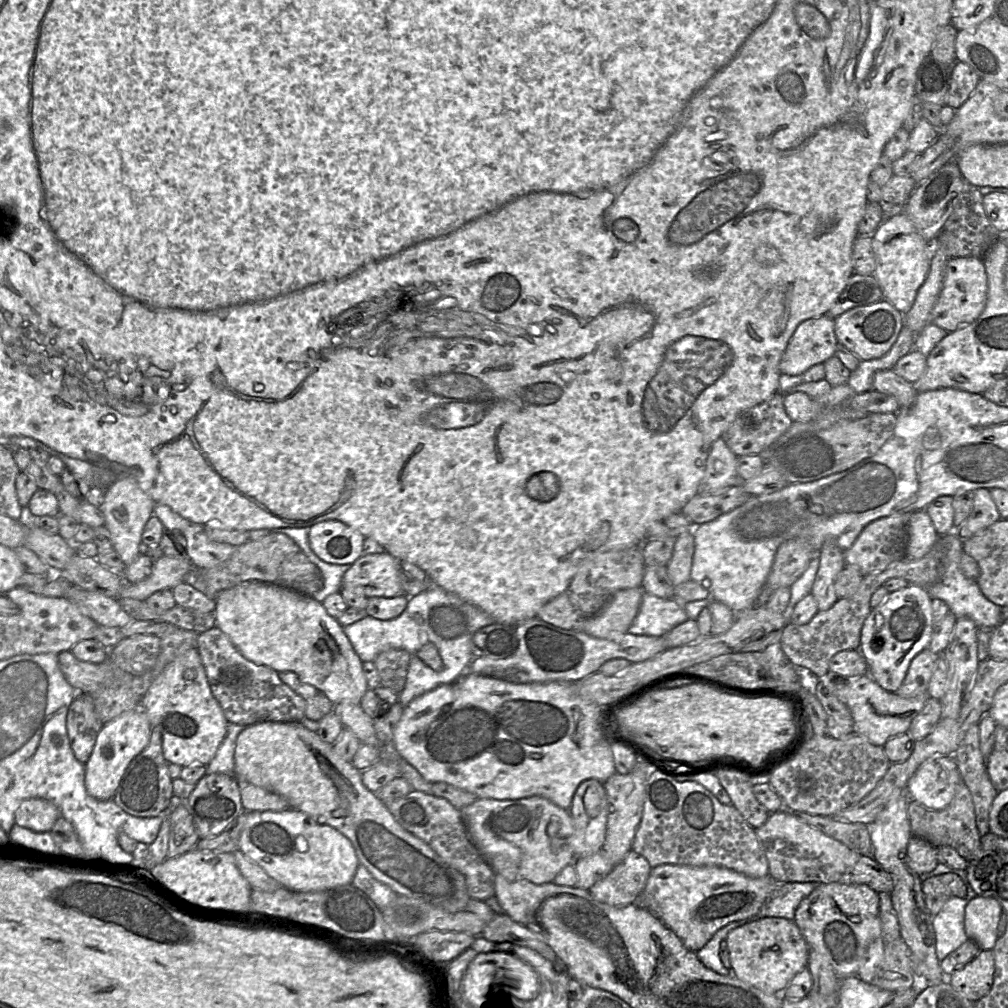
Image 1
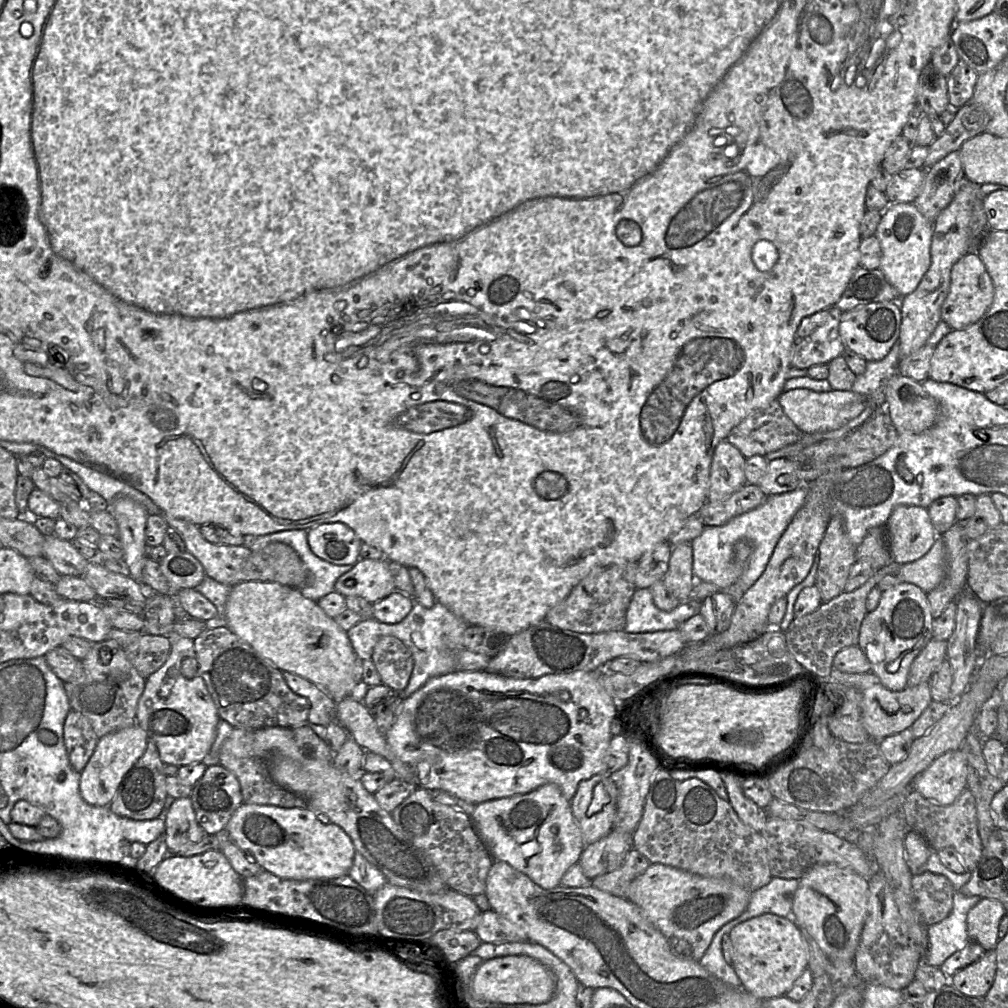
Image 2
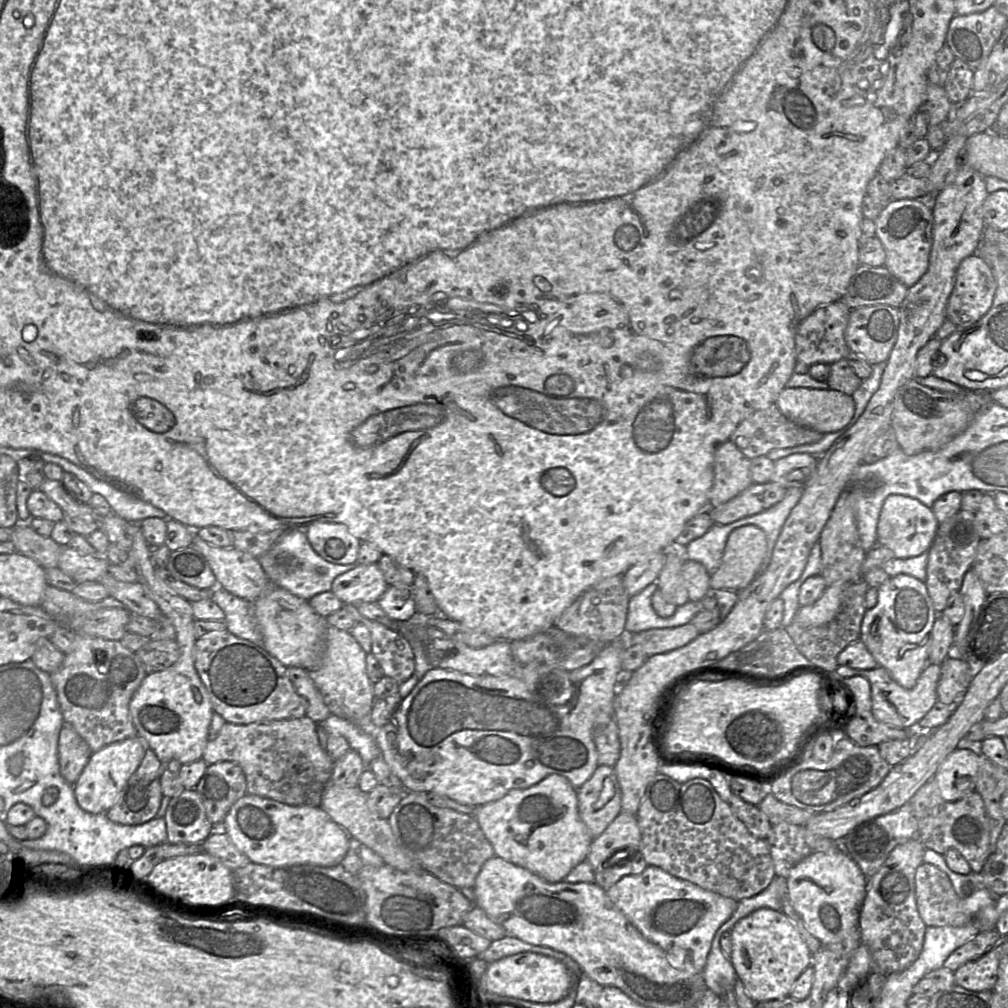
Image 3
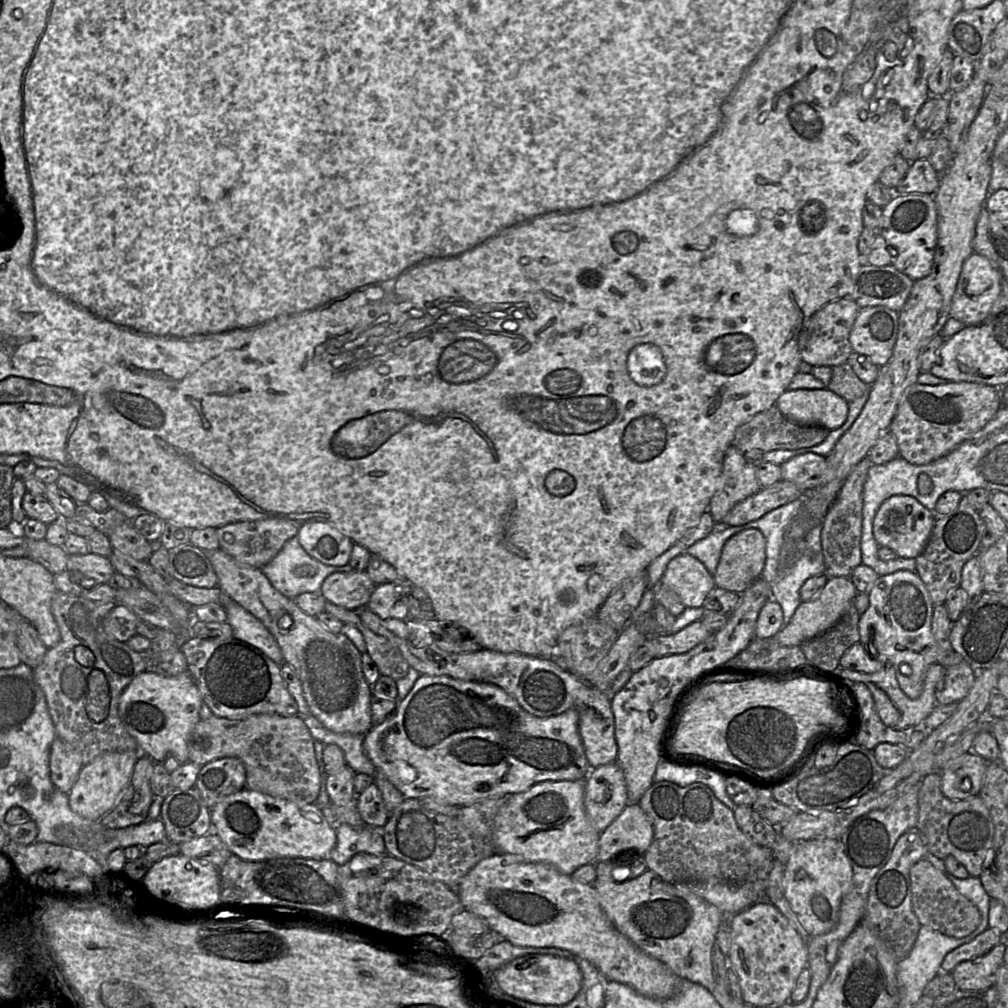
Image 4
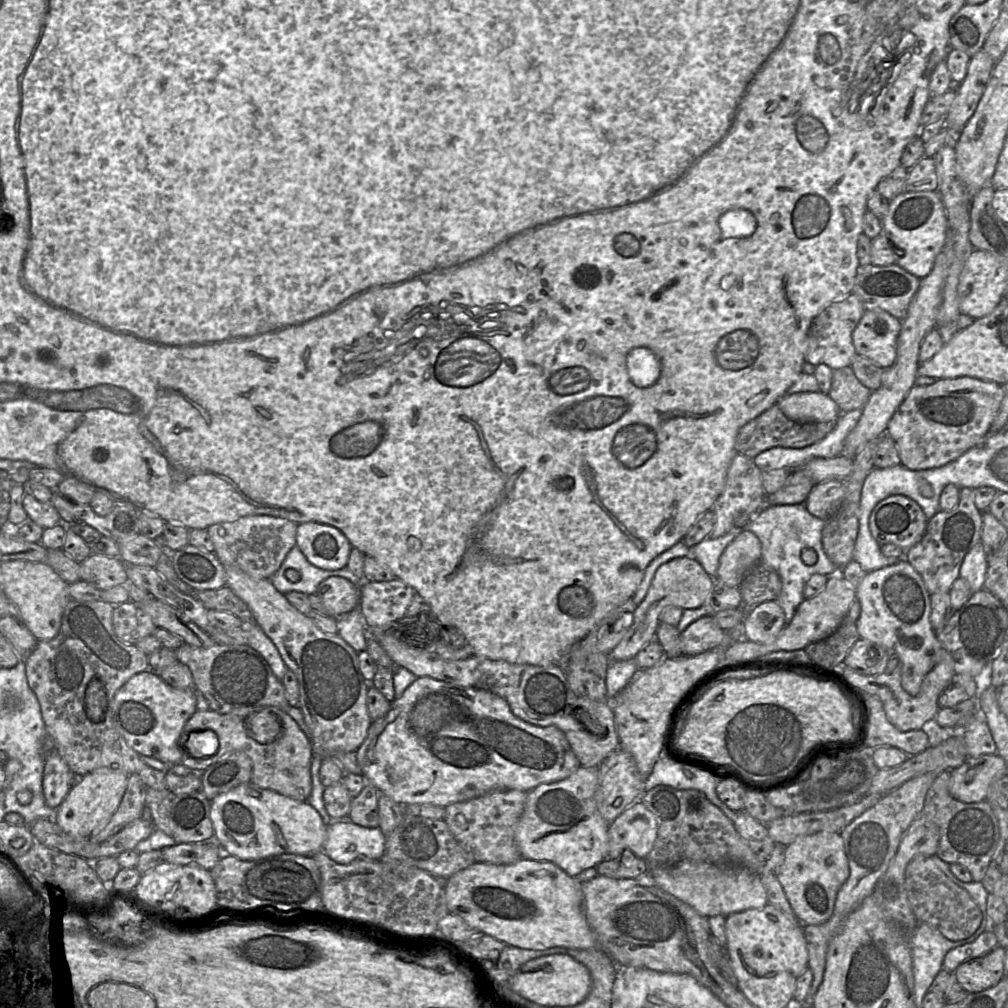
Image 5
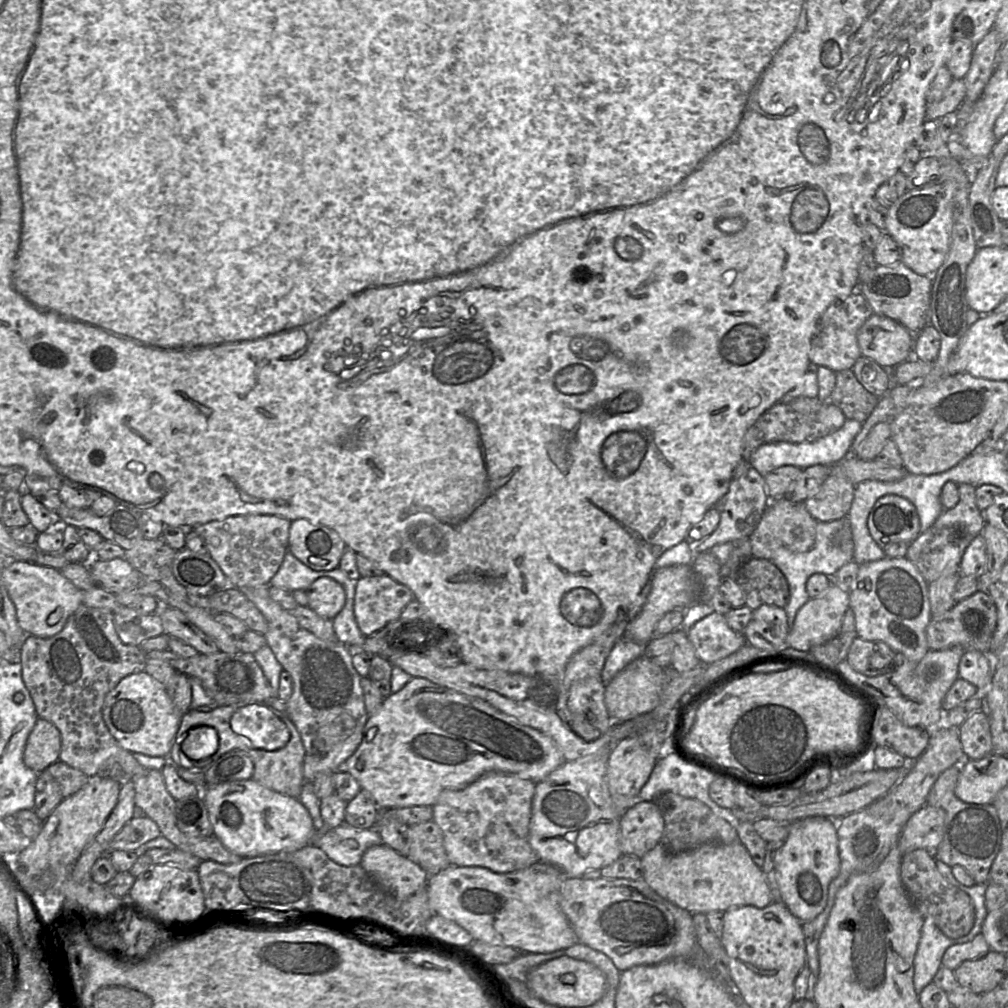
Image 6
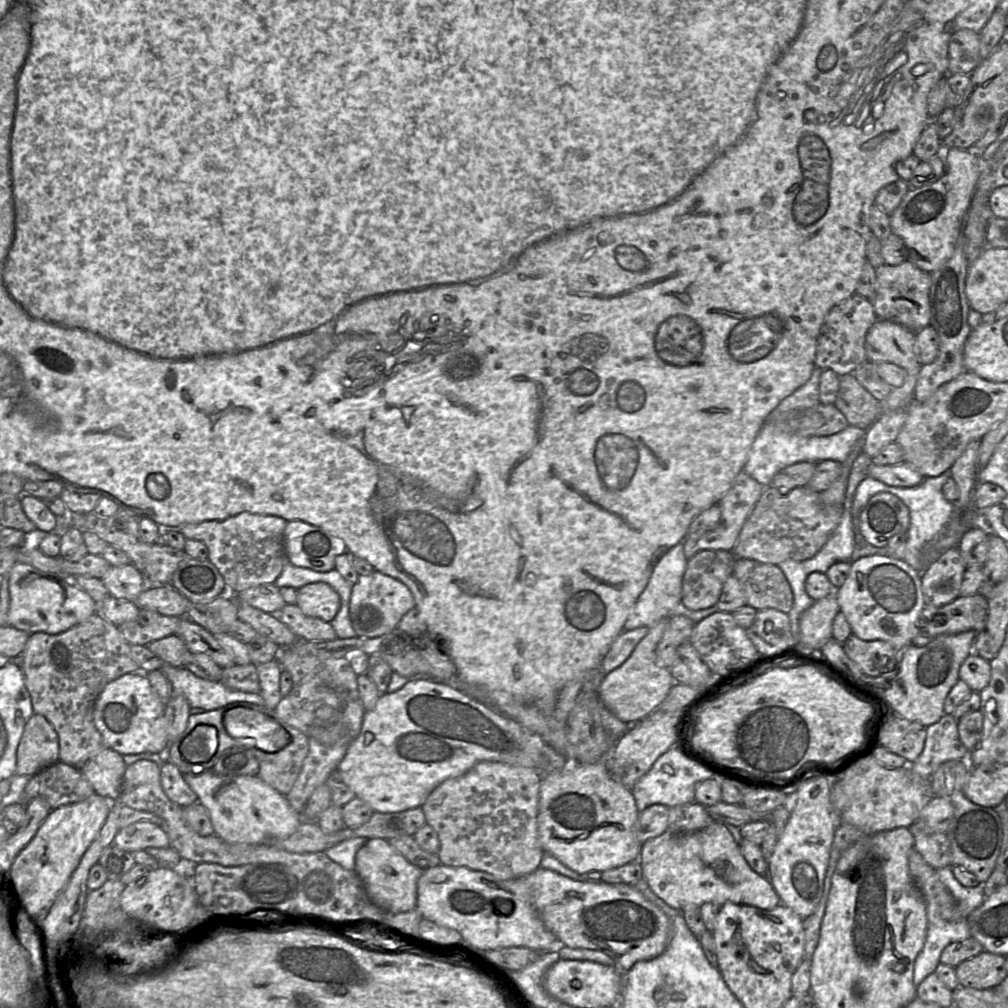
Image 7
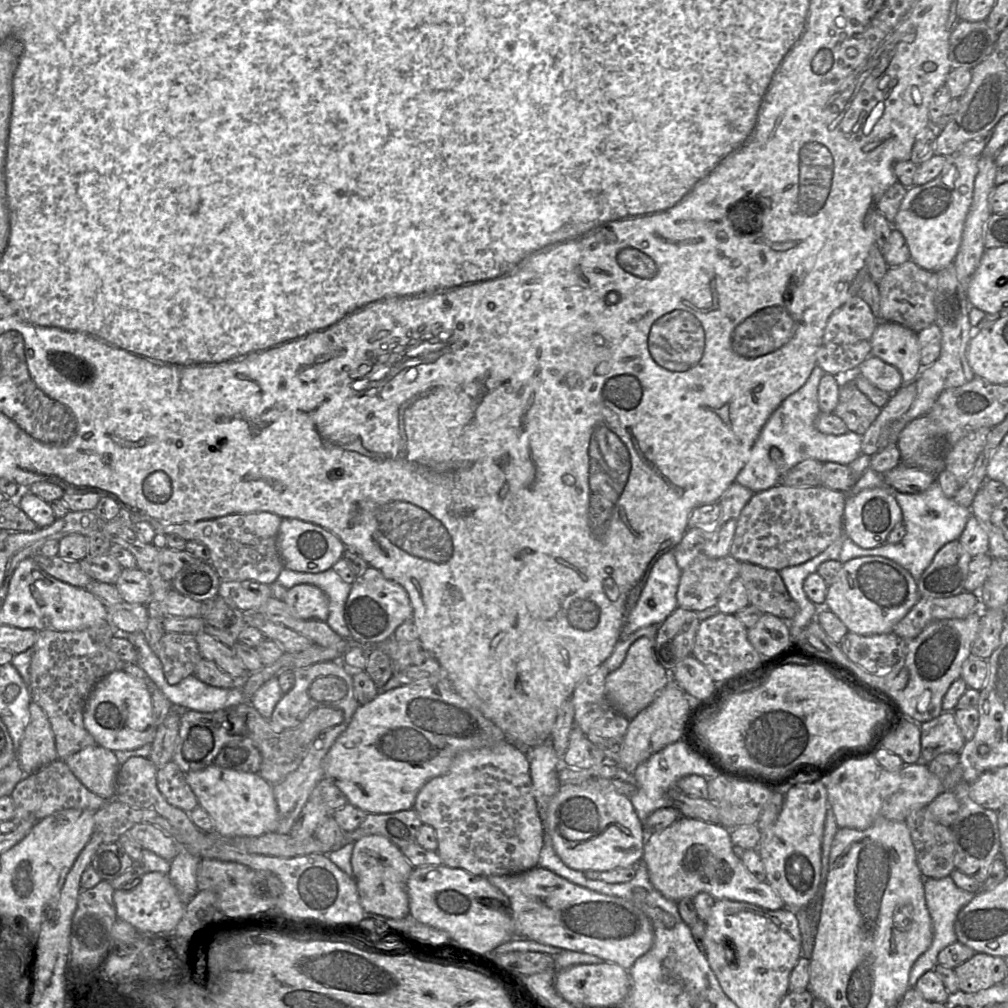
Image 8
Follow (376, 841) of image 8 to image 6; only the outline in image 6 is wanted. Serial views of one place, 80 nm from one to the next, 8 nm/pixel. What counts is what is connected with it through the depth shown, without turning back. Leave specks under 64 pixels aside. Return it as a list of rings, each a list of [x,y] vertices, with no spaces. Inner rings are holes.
[[[384,843],[367,849],[360,866],[386,893],[397,899],[406,899],[426,887],[430,877],[419,865]]]

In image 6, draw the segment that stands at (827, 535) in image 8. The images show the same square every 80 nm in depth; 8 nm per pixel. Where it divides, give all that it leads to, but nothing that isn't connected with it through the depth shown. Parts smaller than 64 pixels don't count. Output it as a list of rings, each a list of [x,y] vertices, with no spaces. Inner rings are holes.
[[[786,496],[771,500],[748,537],[751,556],[771,560],[773,551],[782,546],[794,552],[810,550],[815,543],[817,522],[806,509],[804,502],[794,502]]]

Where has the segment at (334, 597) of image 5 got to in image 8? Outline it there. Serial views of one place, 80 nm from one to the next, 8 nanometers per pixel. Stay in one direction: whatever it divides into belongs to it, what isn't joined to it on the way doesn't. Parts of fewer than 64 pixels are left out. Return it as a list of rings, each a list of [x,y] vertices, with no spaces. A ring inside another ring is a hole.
[[[299,584],[287,589],[282,601],[297,618],[319,621],[326,621],[328,618],[328,597],[314,585]]]

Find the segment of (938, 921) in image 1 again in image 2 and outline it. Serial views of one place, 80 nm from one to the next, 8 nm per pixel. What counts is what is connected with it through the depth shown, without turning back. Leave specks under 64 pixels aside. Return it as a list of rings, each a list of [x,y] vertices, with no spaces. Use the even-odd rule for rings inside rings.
[[[932,850],[927,862],[923,866],[919,867],[918,869],[912,869],[912,873],[914,875],[923,873],[925,871],[946,876],[951,881],[954,888],[953,908],[950,914],[941,922],[932,924],[927,928],[928,947],[925,954],[923,955],[922,960],[924,960],[924,962],[928,965],[940,967],[947,958],[949,958],[956,951],[964,948],[969,942],[969,936],[967,932],[967,914],[969,910],[982,898],[978,895],[968,896],[964,892],[964,886],[970,879],[972,872],[958,874],[951,871],[942,864],[938,856],[938,852],[935,850]]]

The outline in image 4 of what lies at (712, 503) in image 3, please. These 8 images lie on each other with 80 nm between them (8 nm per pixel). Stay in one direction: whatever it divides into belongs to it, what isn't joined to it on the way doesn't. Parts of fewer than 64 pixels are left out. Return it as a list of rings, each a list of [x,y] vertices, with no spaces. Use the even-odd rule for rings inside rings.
[[[730,445],[724,456],[720,486],[708,507],[716,527],[722,526],[724,517],[735,504],[760,489],[756,463],[748,460],[734,445]]]

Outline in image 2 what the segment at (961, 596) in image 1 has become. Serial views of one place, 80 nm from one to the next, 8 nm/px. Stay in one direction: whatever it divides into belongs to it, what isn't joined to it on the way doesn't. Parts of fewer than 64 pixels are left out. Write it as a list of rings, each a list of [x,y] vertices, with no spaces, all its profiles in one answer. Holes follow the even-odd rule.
[[[940,535],[922,558],[901,565],[896,577],[903,582],[918,586],[928,594],[942,583],[945,575],[945,546]]]

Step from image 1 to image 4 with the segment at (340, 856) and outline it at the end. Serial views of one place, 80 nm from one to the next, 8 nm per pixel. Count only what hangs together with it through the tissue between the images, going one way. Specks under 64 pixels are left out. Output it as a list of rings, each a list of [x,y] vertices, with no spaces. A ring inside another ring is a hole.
[[[244,788],[211,809],[212,831],[226,844],[233,855],[246,861],[266,861],[276,858],[329,859],[337,840],[333,827],[316,804],[297,804],[258,791]]]

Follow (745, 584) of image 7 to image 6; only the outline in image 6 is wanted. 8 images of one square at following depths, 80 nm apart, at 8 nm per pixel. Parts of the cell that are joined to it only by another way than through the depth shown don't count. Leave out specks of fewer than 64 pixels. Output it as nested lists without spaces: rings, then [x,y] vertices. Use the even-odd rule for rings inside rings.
[[[750,556],[733,576],[752,610],[763,604],[785,607],[789,601],[788,581],[771,560]]]

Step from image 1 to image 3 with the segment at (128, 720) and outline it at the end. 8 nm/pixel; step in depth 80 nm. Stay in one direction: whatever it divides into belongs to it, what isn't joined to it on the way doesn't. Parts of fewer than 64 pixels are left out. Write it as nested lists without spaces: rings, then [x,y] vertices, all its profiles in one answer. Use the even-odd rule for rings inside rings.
[[[139,737],[115,742],[94,752],[74,785],[78,805],[92,814],[105,813],[113,807],[131,775],[140,765],[146,752],[146,744]]]

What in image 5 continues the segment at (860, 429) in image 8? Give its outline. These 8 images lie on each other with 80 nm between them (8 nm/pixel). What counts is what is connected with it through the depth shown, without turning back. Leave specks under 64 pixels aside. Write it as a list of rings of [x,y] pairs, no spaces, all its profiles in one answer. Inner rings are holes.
[[[851,365],[833,370],[828,395],[838,405],[841,413],[862,409],[871,392],[857,379]]]

